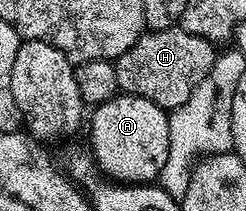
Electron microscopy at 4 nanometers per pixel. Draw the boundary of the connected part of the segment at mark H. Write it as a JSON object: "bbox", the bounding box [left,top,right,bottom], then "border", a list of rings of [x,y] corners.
{"bbox":[114,26,217,110],"border":[[[181,26],[166,28],[160,32],[144,31],[125,54],[114,60],[119,92],[128,96],[140,96],[165,110],[174,110],[185,103],[189,94],[213,70],[217,55],[216,45],[205,38],[186,32]]]}

